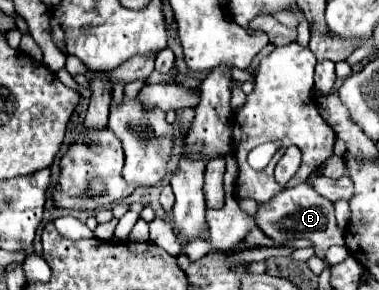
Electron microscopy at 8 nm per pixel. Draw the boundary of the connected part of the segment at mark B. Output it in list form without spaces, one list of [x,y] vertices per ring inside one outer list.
[[[299,183],[297,187],[285,187],[271,203],[259,203],[255,213],[259,229],[277,243],[291,239],[311,239],[315,243],[317,255],[325,261],[325,253],[331,245],[345,245],[343,231],[335,223],[335,211],[331,201],[323,199],[309,183]]]

